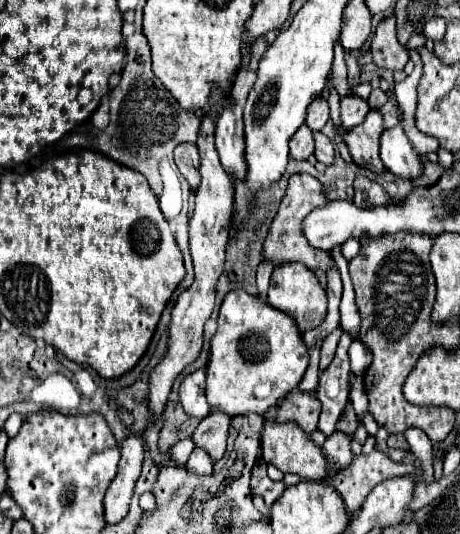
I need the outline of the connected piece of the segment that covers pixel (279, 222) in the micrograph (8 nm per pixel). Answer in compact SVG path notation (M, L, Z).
M293 174L293 176L289 178L287 194L285 194L285 198L283 198L283 202L281 202L281 208L279 208L279 212L277 212L273 224L271 224L269 236L267 236L267 240L265 240L265 248L263 248L265 260L275 260L277 264L281 264L281 262L285 262L285 260L287 260L287 262L303 262L303 264L309 266L311 270L323 270L323 272L327 272L327 268L329 268L335 260L331 258L329 252L311 248L311 246L307 244L307 240L303 238L303 232L301 232L301 222L303 222L303 218L305 218L311 210L315 210L315 208L319 208L319 206L325 206L327 202L329 202L329 200L325 198L323 186L321 186L319 180L315 180L311 174Z

